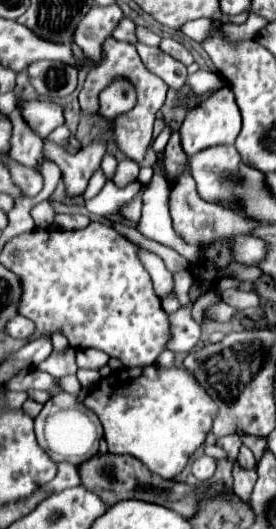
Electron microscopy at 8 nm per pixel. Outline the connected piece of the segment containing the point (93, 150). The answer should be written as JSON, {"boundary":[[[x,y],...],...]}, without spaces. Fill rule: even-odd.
{"boundary":[[[100,134],[80,152],[72,154],[72,152],[66,152],[62,146],[50,140],[44,140],[44,154],[48,154],[50,160],[54,160],[62,168],[66,192],[70,196],[78,196],[86,190],[92,172],[100,166],[102,156],[106,154],[106,142],[108,142],[106,134]]]}

